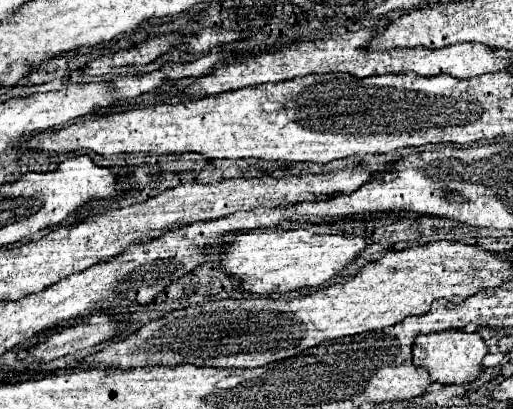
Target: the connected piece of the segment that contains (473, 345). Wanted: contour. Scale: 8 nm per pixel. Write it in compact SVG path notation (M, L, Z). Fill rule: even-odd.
M446 330L446 332L432 332L432 334L422 334L414 340L414 358L412 362L416 366L424 366L430 372L432 382L440 384L470 384L480 374L484 372L482 360L488 354L488 346L484 340L472 332L462 332L462 330Z

